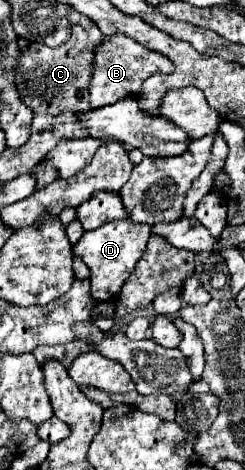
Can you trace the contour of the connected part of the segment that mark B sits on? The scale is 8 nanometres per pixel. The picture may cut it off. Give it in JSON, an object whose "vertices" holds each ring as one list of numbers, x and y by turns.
{"vertices":[[125,35,105,37,101,47,95,49,93,79,91,79,91,87,89,87,91,107,103,107,103,105,115,103,115,101,119,101,123,97,137,97,139,89,141,89,141,83,155,71,171,73,173,71,173,63,167,57,145,49,137,41,127,39]]}

